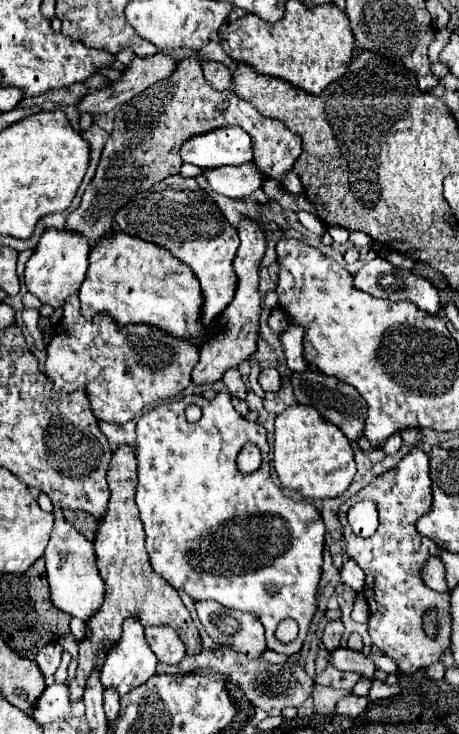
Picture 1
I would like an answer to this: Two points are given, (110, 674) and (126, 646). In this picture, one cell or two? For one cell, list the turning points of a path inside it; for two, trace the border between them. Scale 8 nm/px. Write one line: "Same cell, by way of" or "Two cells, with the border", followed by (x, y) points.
Same cell, by way of (128, 662)

